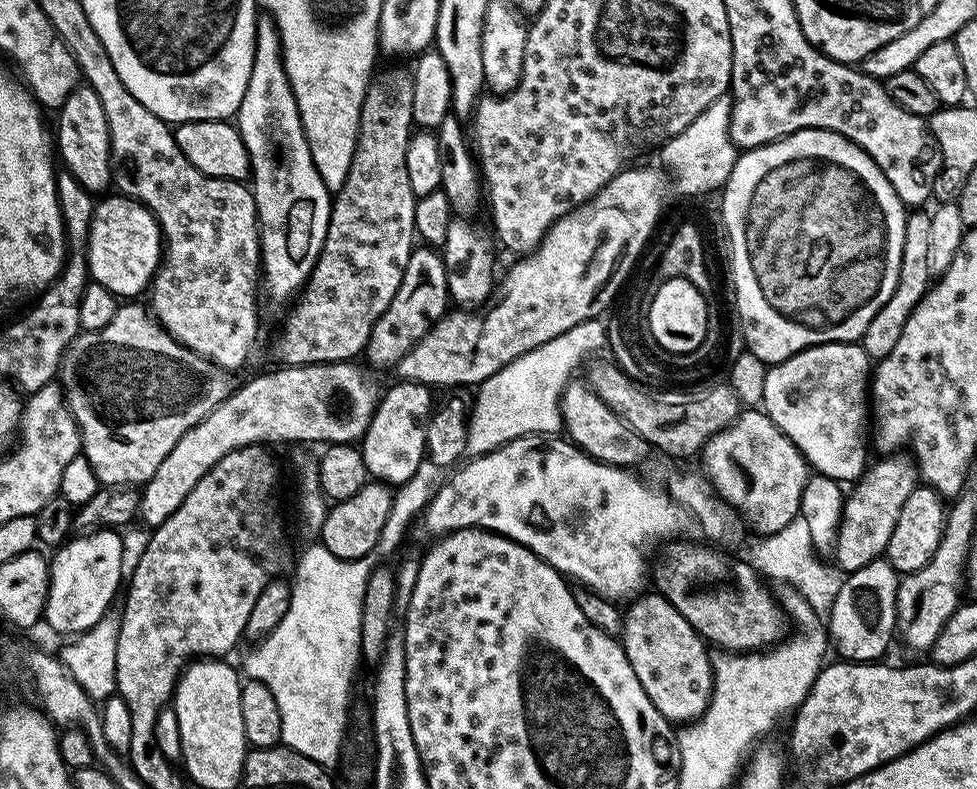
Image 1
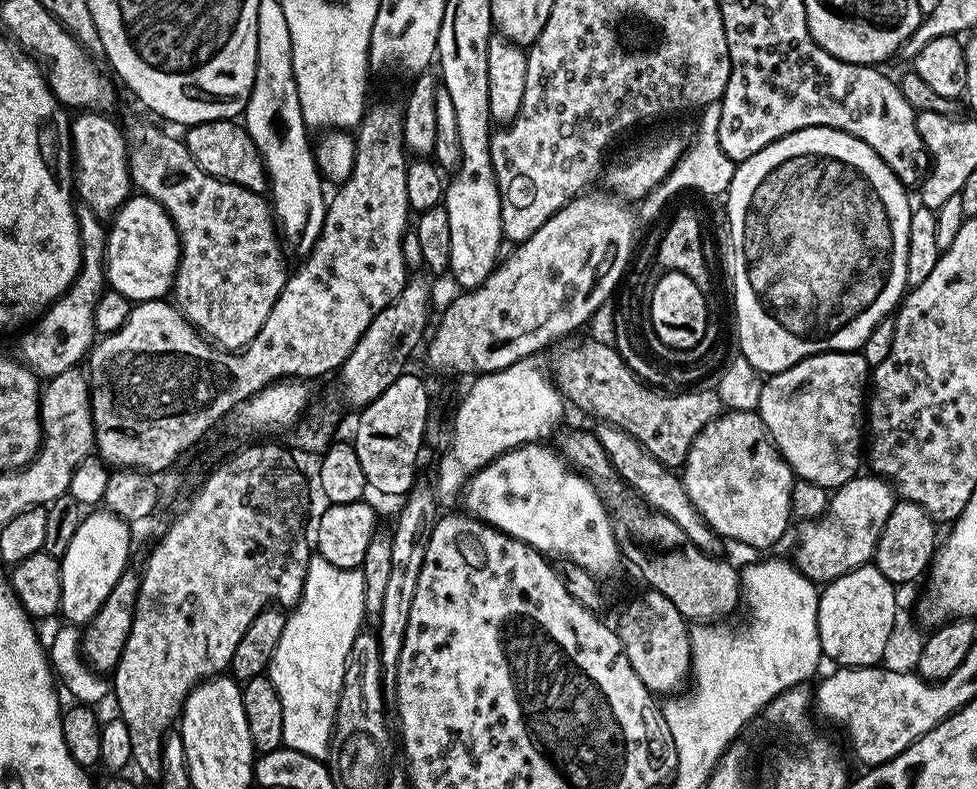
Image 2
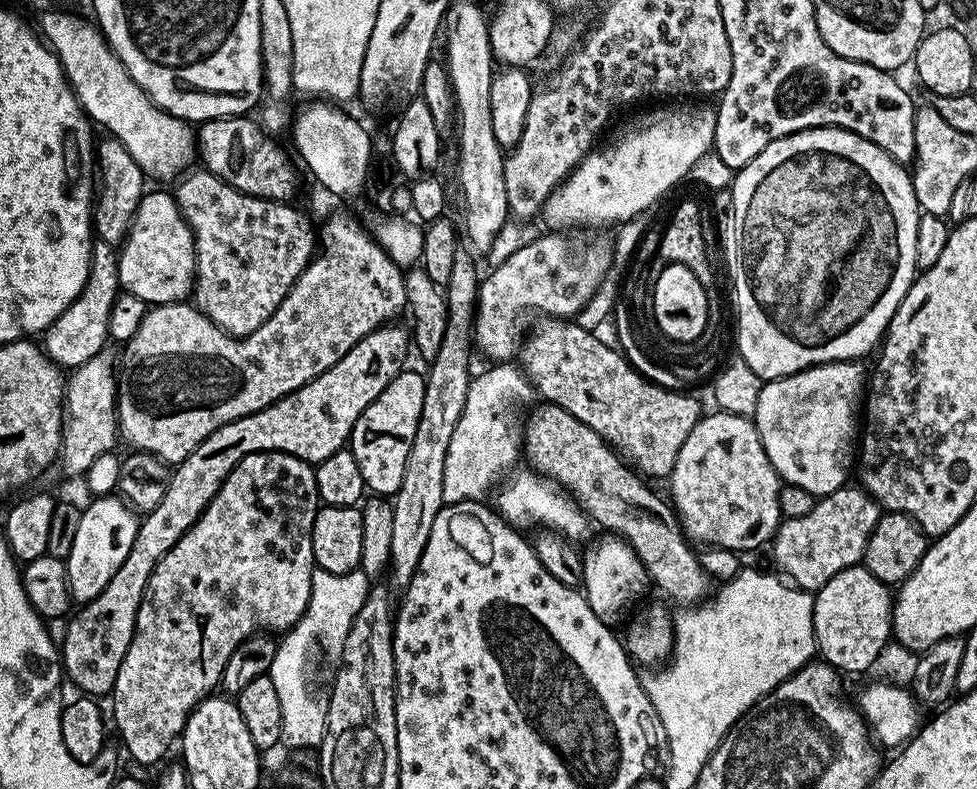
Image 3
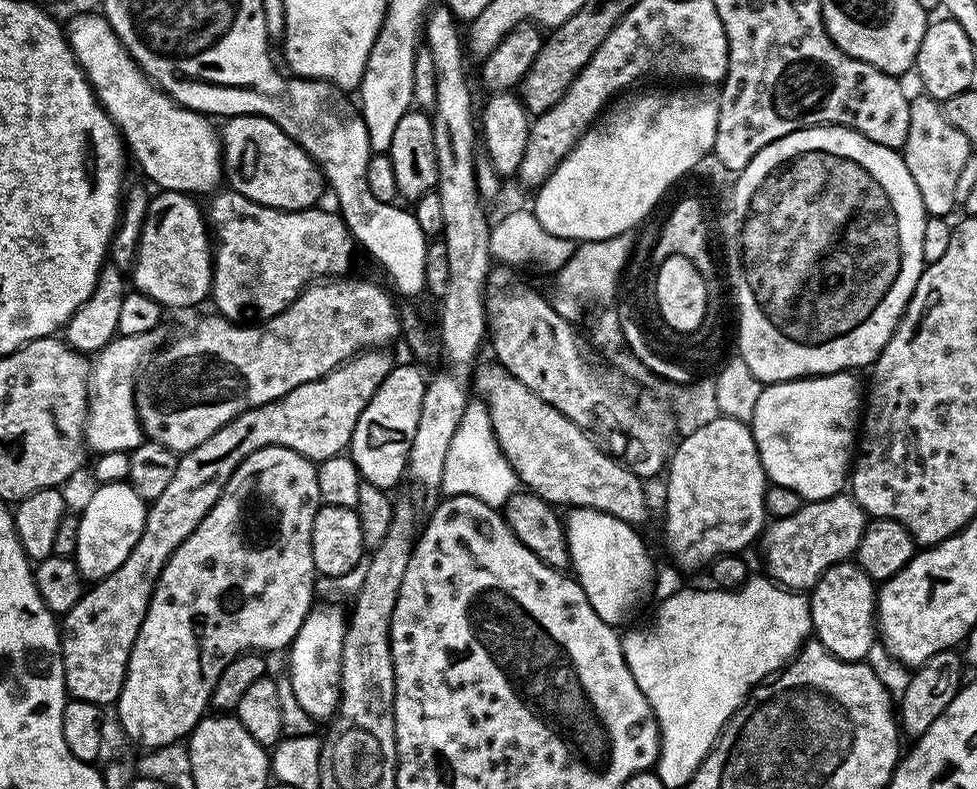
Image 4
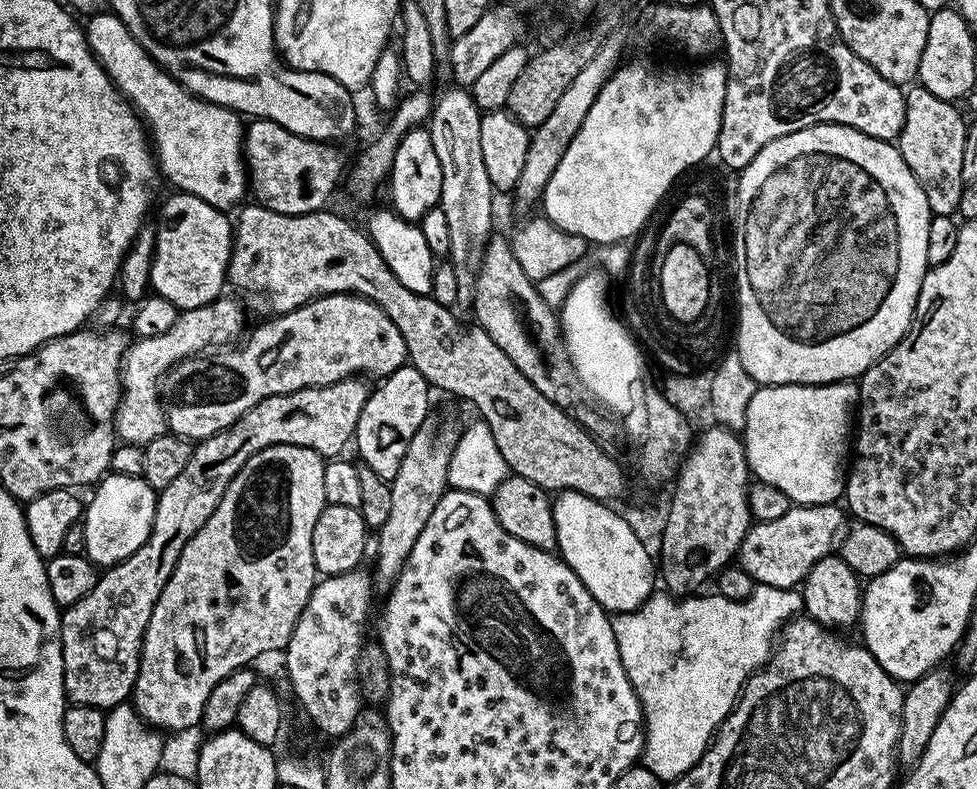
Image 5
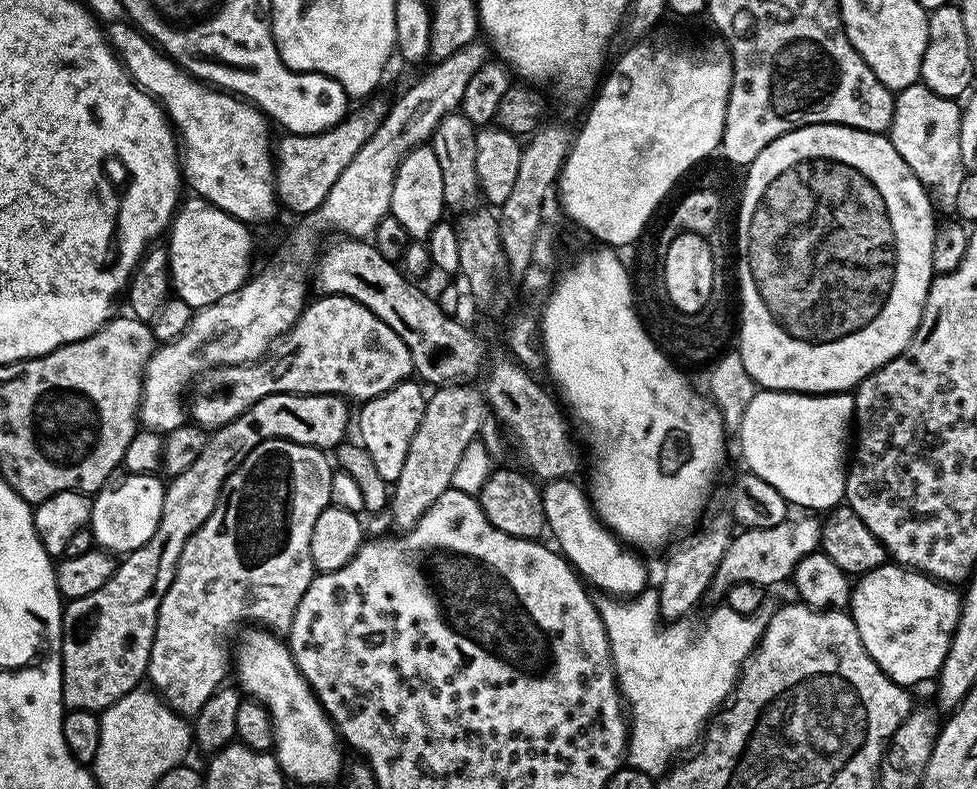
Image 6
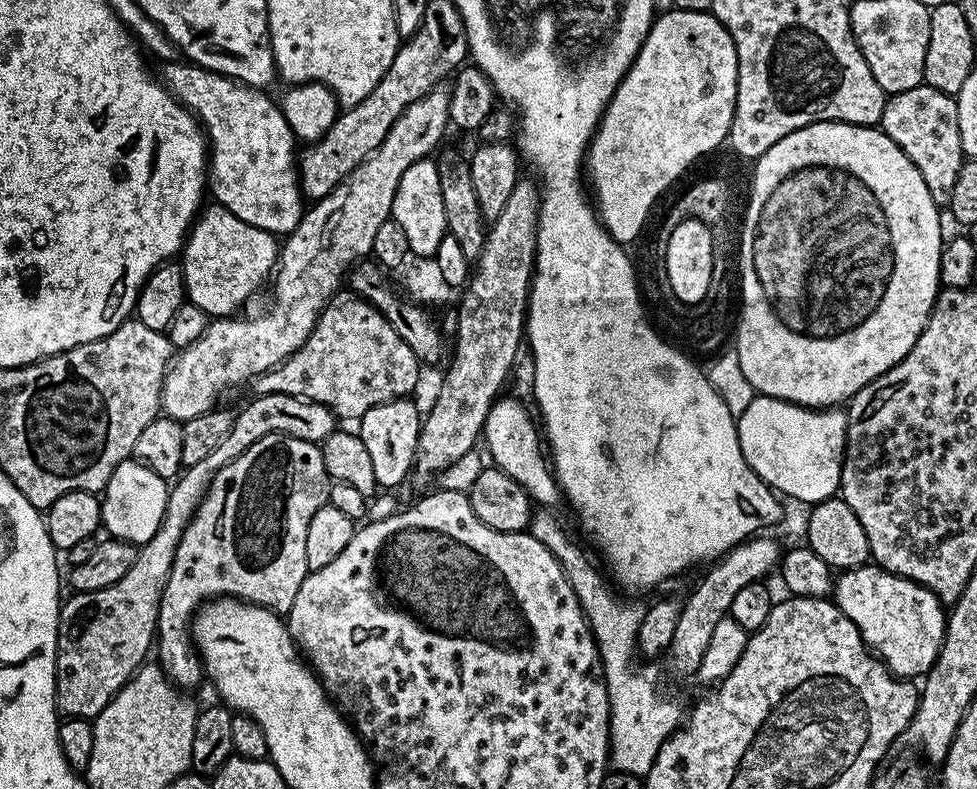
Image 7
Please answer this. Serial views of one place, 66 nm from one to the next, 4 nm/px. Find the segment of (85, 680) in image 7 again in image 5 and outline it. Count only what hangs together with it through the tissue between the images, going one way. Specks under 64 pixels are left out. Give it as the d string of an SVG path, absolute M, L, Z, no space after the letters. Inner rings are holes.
M360 378L339 380L330 386L321 388L303 388L290 394L278 394L258 402L242 418L238 418L228 428L218 434L199 441L190 454L190 462L182 466L182 474L170 482L170 486L159 489L154 510L154 522L146 542L130 554L120 564L114 564L97 579L94 590L86 594L69 608L63 609L60 618L60 641L62 642L62 662L64 663L64 694L68 704L81 704L111 710L125 703L136 689L136 679L140 669L140 651L146 634L146 626L150 622L150 614L154 614L154 602L158 602L158 594L162 594L162 586L170 582L170 574L174 574L174 566L186 550L186 542L206 526L210 514L218 506L222 494L226 494L228 483L242 470L242 466L255 452L266 450L272 444L289 444L309 448L325 458L336 458L344 447L353 443L358 426L358 418L362 414L362 406L368 401L369 385Z

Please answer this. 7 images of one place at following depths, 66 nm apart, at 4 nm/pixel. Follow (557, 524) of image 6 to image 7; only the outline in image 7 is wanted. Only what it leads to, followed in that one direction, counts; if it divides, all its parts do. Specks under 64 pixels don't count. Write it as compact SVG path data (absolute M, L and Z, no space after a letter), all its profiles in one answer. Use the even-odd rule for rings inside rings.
M506 396L499 397L491 406L490 412L487 414L486 422L484 423L484 431L482 433L482 440L488 448L488 452L493 460L493 465L508 475L510 478L523 486L529 497L532 498L535 505L541 507L555 507L556 502L560 502L562 498L562 490L556 483L555 475L551 472L547 459L542 456L542 438L539 429L536 428L530 418L529 412L525 406L514 398L506 398Z

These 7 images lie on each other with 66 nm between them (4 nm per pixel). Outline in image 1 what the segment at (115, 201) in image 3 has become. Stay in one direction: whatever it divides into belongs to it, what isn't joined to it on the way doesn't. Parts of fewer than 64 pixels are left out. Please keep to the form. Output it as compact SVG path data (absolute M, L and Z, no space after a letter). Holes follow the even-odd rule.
M77 87L58 109L57 116L60 117L57 118L56 124L54 120L54 144L63 167L84 187L85 193L107 193L113 183L112 151L106 110L102 110L102 102L98 102L98 94L94 94L94 90L90 87Z

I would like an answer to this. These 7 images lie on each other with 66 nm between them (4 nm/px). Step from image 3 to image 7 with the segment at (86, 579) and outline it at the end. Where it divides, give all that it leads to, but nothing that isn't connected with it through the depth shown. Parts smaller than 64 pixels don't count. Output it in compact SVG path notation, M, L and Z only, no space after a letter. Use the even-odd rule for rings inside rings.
M129 458L110 474L100 501L100 522L109 537L137 546L145 544L160 528L168 501L169 481L163 480L135 458Z

